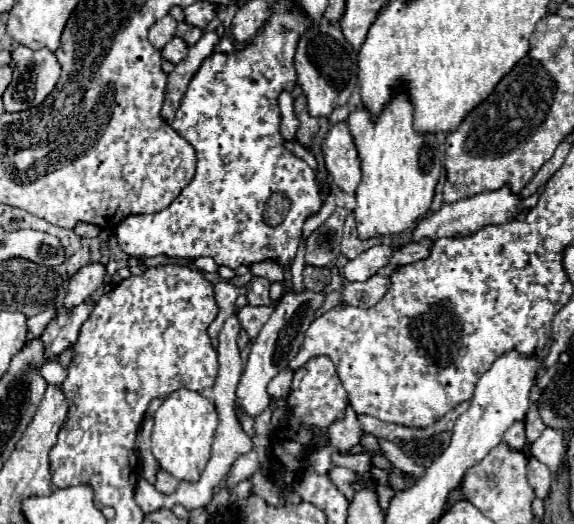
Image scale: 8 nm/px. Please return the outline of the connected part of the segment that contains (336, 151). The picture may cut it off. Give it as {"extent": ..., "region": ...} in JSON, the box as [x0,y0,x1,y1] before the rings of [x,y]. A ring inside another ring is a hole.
{"extent":[322,122,362,194],"region":[[[338,122],[328,130],[322,144],[322,152],[332,182],[344,192],[354,194],[362,172],[360,172],[358,152],[346,122]]]}

